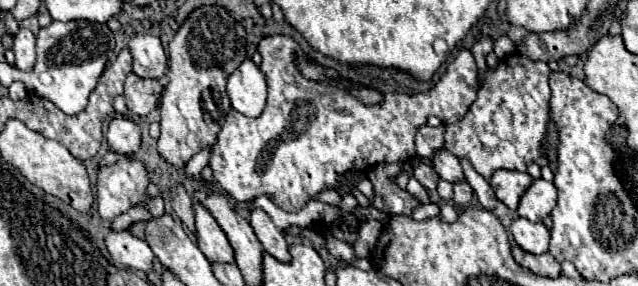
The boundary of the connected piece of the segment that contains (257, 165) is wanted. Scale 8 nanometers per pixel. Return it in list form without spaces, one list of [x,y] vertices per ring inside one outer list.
[[[283,34],[265,36],[265,38],[259,42],[259,54],[261,54],[261,58],[263,58],[263,62],[261,62],[259,68],[263,70],[263,74],[265,74],[265,78],[267,78],[267,88],[269,88],[267,106],[265,106],[263,114],[257,116],[257,118],[241,116],[239,112],[231,110],[231,112],[227,114],[227,118],[225,118],[225,124],[223,124],[221,132],[219,132],[217,144],[215,144],[213,150],[211,150],[211,162],[209,162],[209,166],[213,168],[213,176],[215,176],[217,184],[219,184],[219,188],[223,188],[223,190],[225,190],[231,198],[235,198],[237,202],[255,200],[257,196],[271,196],[273,202],[275,202],[279,208],[283,208],[285,212],[297,212],[297,210],[301,210],[301,208],[311,200],[313,194],[321,192],[323,188],[333,188],[333,186],[337,186],[337,176],[343,174],[343,172],[347,172],[347,170],[357,170],[357,172],[361,170],[361,172],[363,172],[363,170],[367,170],[367,168],[371,168],[371,166],[375,166],[375,164],[411,160],[411,158],[415,156],[415,144],[413,144],[415,132],[417,132],[419,126],[423,126],[423,124],[427,122],[427,118],[429,118],[431,114],[439,116],[445,124],[451,124],[451,122],[461,120],[461,116],[465,116],[465,112],[469,110],[469,106],[477,100],[477,90],[475,90],[475,88],[477,88],[477,64],[475,64],[473,54],[471,54],[469,50],[459,50],[459,52],[457,52],[455,60],[447,66],[447,74],[441,76],[439,82],[437,82],[431,90],[425,90],[425,92],[419,92],[419,94],[413,94],[413,96],[411,96],[411,94],[401,94],[401,92],[381,92],[381,90],[379,90],[379,94],[383,96],[383,100],[381,100],[379,104],[363,104],[363,102],[361,102],[359,98],[355,98],[345,86],[337,86],[337,84],[327,82],[327,80],[309,80],[309,78],[305,78],[305,76],[299,72],[299,68],[297,68],[297,64],[295,64],[295,58],[299,55],[308,60],[311,60],[311,58],[309,56],[307,57],[303,50],[301,50],[299,44],[289,36]]]

